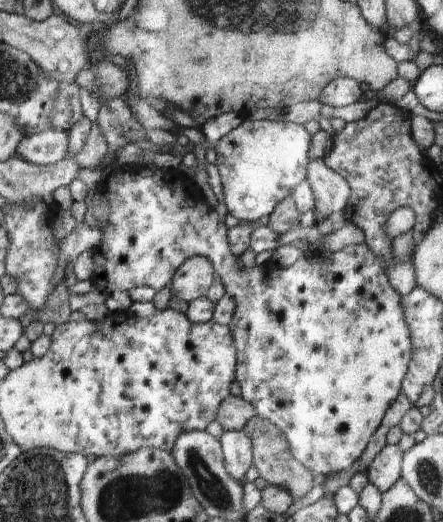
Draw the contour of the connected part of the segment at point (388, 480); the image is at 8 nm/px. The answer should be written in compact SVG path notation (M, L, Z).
M384 445L367 466L367 477L381 492L386 492L401 477L403 451L398 445Z

